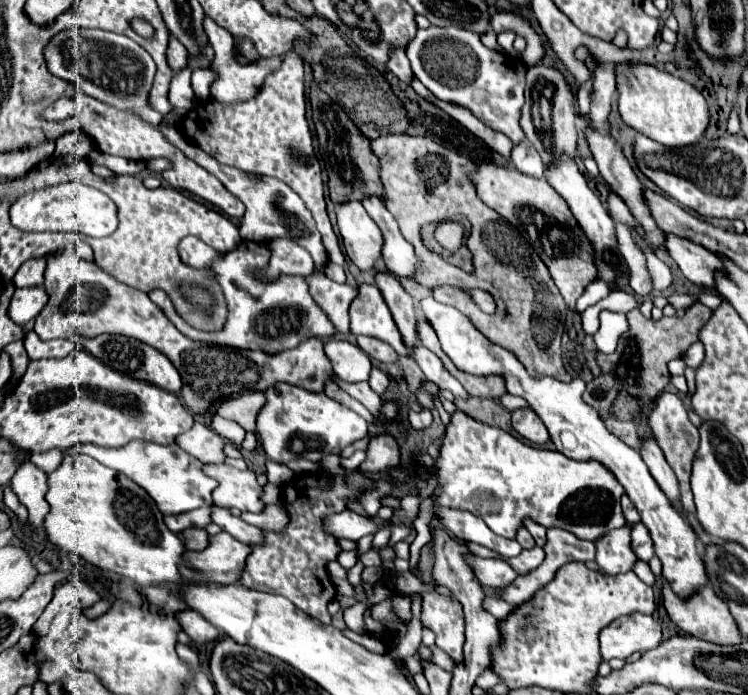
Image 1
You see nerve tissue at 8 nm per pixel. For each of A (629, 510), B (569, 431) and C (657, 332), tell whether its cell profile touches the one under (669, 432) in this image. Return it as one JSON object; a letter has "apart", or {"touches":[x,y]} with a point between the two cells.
{"A":"apart","B":{"touches":[681,511]},"C":{"touches":[654,401]}}

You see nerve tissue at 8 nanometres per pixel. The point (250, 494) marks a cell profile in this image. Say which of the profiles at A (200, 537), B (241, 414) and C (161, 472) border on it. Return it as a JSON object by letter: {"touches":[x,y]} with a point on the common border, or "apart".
{"A":"apart","B":"apart","C":{"touches":[213,478]}}

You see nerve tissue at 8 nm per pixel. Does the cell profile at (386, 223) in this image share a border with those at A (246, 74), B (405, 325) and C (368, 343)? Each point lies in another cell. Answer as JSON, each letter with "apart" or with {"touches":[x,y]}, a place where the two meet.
{"A":"apart","B":{"touches":[388,270]},"C":"apart"}

